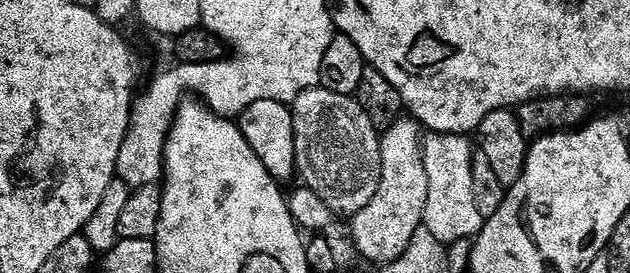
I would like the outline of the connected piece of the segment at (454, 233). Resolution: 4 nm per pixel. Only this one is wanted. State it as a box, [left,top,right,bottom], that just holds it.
[422,134,484,244]

